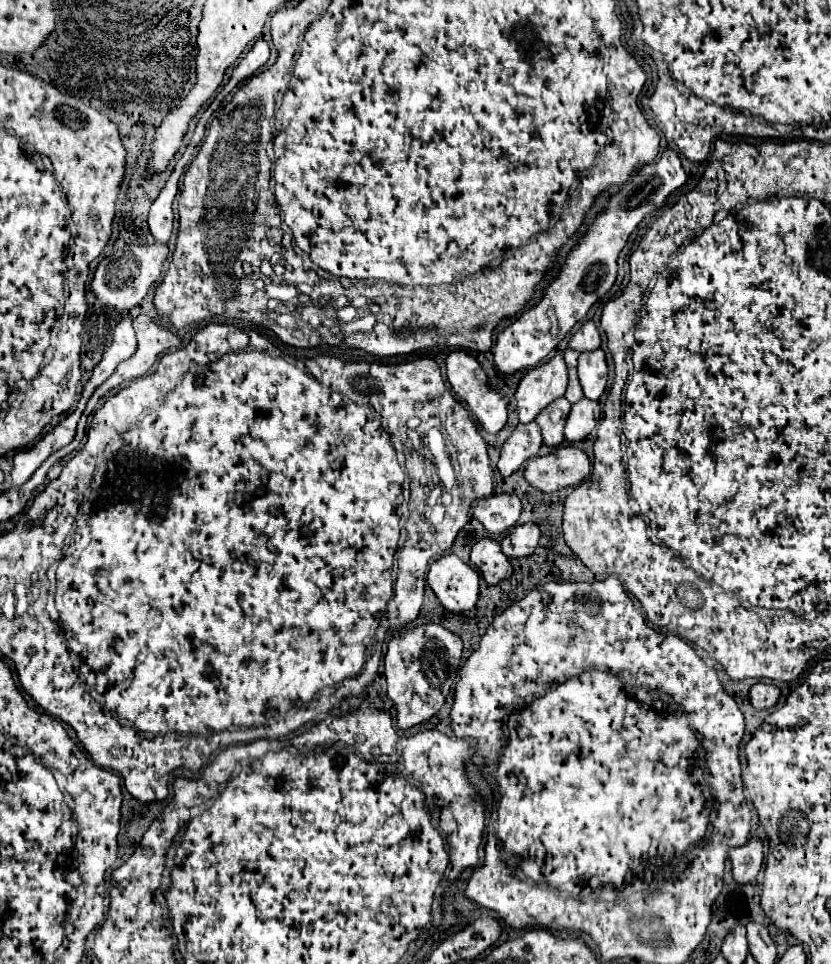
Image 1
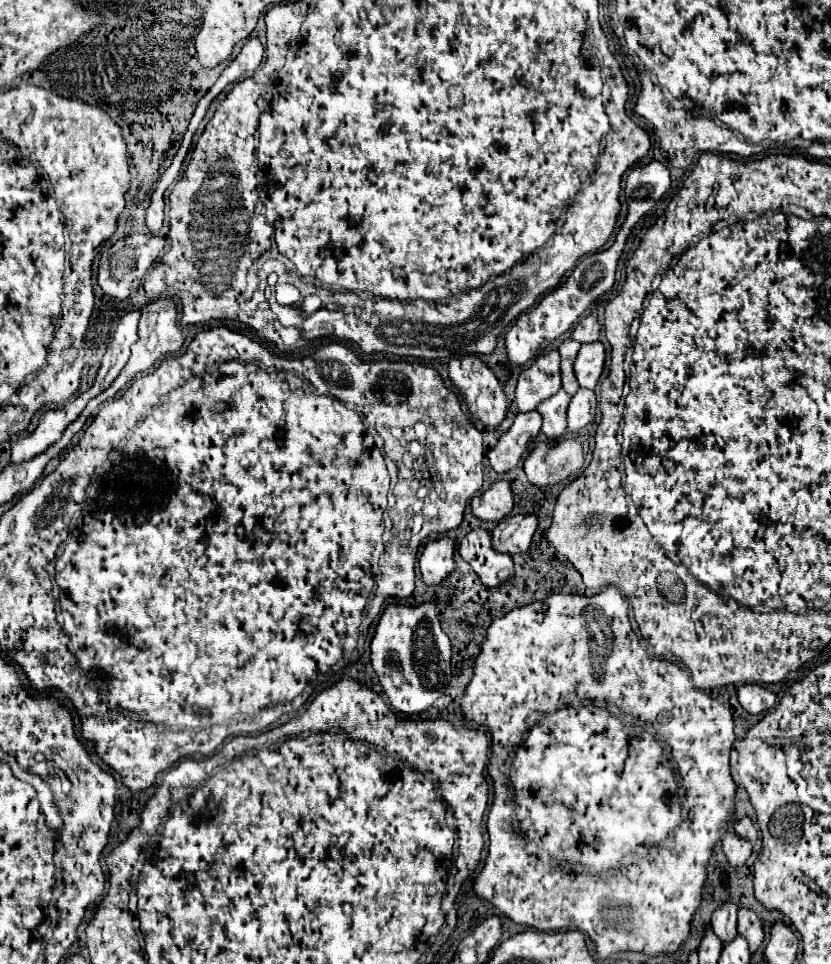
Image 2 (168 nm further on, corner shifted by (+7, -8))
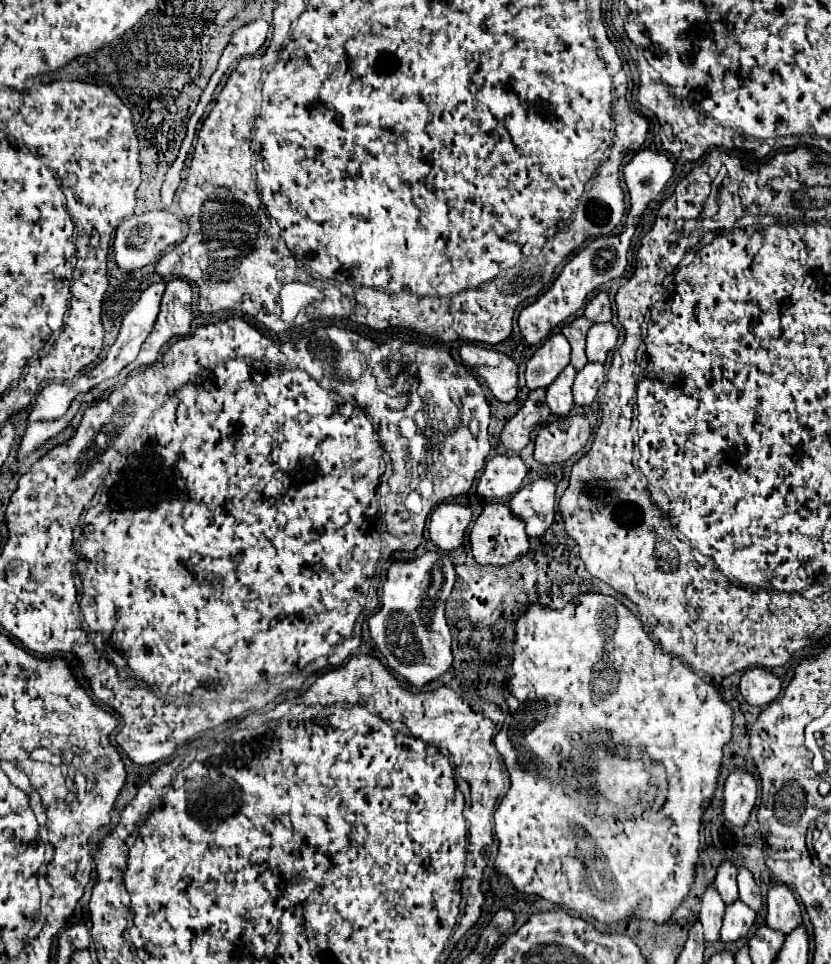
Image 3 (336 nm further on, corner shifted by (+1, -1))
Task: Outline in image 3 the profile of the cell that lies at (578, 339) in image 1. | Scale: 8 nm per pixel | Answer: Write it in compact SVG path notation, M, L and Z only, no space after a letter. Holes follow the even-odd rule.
M606 291L598 293L594 299L588 301L588 305L584 309L584 317L592 323L610 323L612 309L610 309L610 299L608 299Z

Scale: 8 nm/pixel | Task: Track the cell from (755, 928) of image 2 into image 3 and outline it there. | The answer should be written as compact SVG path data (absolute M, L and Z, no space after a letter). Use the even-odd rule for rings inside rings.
M740 869L738 871L738 891L740 891L740 901L750 905L750 909L754 909L754 913L760 913L764 907L760 889L756 887L752 875L748 869Z

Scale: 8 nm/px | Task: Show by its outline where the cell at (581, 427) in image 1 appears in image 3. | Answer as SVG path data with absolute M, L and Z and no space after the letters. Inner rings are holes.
M586 363L586 367L576 373L576 383L572 387L574 403L578 407L592 405L602 383L604 383L604 367L600 363Z

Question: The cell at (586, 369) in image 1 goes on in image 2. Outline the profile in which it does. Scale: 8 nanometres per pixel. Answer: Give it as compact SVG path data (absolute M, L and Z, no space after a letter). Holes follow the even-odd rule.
M602 342L584 344L580 348L578 358L574 362L574 372L582 388L592 388L592 390L596 388L600 374L604 370L604 358L606 358L606 350Z

